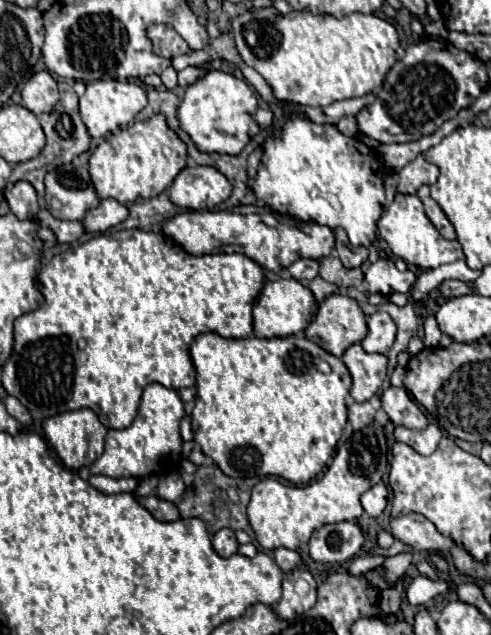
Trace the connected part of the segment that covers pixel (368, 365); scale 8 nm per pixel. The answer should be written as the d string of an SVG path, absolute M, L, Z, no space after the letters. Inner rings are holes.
M352 344L344 352L342 360L352 374L350 396L356 402L364 402L364 400L372 398L380 390L380 386L386 378L388 358L384 354L368 354L362 350L360 344Z

